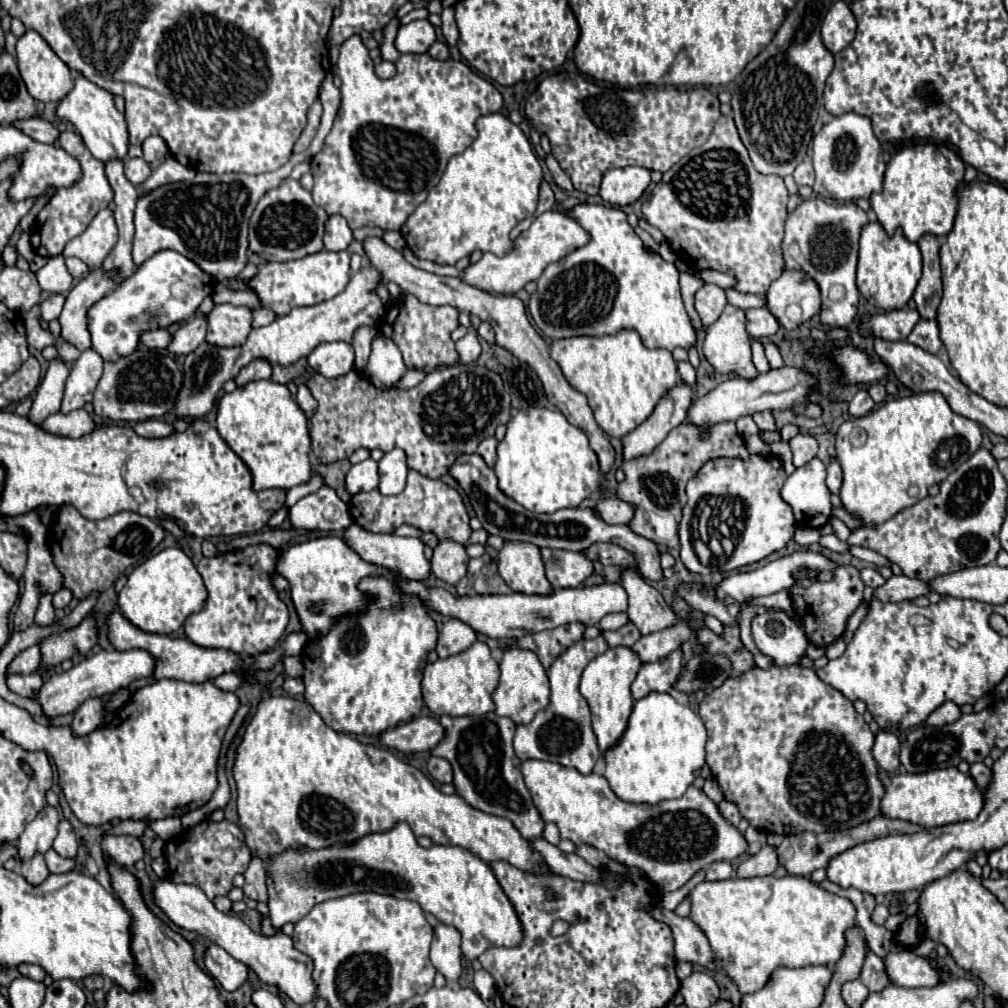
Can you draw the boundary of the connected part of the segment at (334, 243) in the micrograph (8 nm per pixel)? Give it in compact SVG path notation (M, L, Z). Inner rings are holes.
M328 215L326 233L324 233L324 247L328 251L342 251L350 245L352 231L342 215Z

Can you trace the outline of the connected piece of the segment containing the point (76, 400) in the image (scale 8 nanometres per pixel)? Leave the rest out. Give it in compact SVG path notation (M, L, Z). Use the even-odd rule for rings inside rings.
M94 349L84 351L76 359L66 381L66 391L64 391L60 413L70 413L74 409L84 407L84 403L92 401L94 387L98 385L102 377L102 365L104 361L98 353L94 353Z

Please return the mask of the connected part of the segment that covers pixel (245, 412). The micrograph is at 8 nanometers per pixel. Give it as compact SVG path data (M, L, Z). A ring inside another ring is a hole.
M260 379L236 387L232 393L224 393L218 401L216 427L220 437L252 471L256 491L272 487L290 489L310 479L308 421L286 385Z

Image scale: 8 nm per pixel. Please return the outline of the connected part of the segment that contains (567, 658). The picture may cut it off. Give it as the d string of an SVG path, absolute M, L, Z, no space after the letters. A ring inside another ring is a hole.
M598 635L596 639L582 639L568 647L556 661L548 667L548 679L550 679L550 705L546 705L542 711L536 713L536 717L528 725L516 725L514 735L514 751L520 761L526 759L542 759L542 761L554 761L564 767L574 767L580 773L590 773L600 759L600 749L596 743L596 735L592 731L590 723L590 707L586 699L580 695L580 675L584 667L600 653L608 649L606 639Z

